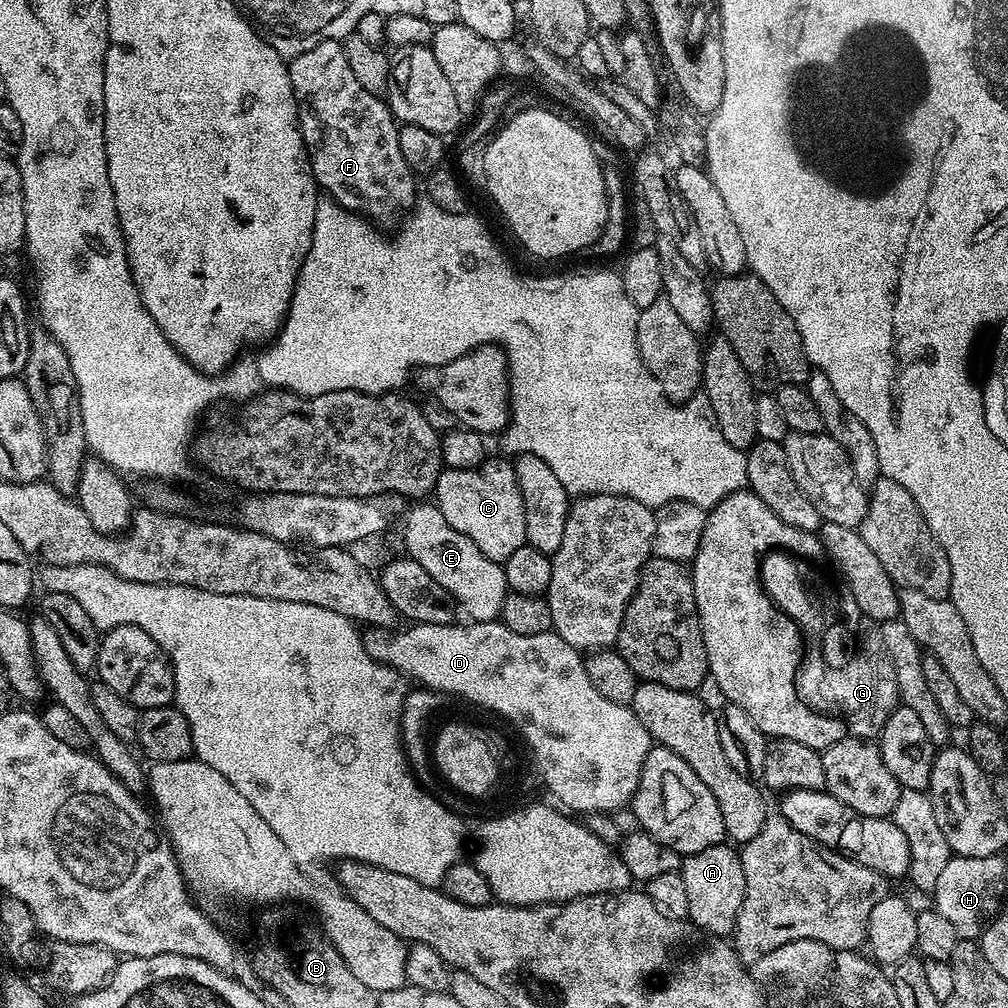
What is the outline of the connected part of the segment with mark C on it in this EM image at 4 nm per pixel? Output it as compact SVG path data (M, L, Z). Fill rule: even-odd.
M485 458L473 468L444 468L436 480L434 503L439 519L450 522L458 534L466 534L486 558L503 562L518 546L528 542L524 503L511 459Z

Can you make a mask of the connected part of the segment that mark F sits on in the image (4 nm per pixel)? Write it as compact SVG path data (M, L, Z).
M339 39L320 40L313 48L308 48L305 52L298 53L293 60L289 59L287 66L290 74L290 86L294 90L294 98L296 99L296 113L300 119L300 133L304 139L304 149L308 151L308 163L312 166L312 177L316 180L317 185L323 191L325 188L328 191L325 193L335 200L337 204L342 205L350 212L363 214L373 221L388 220L391 216L396 215L399 217L409 207L407 204L416 196L416 180L412 177L415 176L414 169L406 162L406 158L402 158L402 146L398 146L398 121L392 115L391 108L377 93L366 90L366 86L362 86L362 82L358 82L358 78L354 78L354 70L350 70L350 62L346 62L343 43Z

